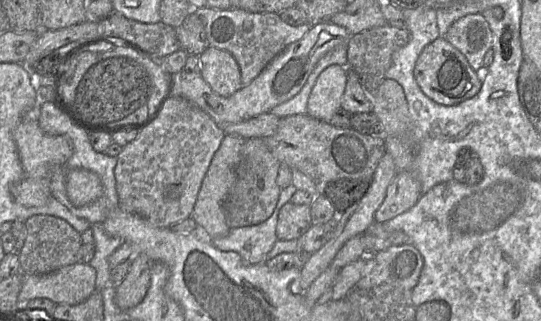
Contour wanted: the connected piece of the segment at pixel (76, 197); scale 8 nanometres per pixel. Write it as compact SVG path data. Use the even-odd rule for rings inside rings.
M72 169L66 177L66 193L76 207L96 201L103 195L99 176L86 169Z

